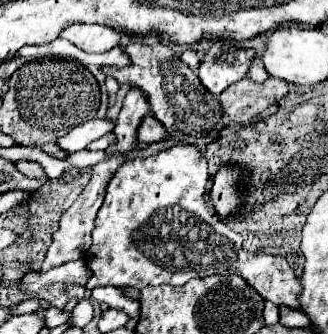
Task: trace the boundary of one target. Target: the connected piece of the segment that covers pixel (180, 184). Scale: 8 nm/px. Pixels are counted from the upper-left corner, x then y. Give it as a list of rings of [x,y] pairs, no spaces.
[[[174,145],[172,149],[164,149],[152,157],[136,157],[126,161],[118,173],[110,179],[106,189],[104,203],[98,211],[96,225],[92,231],[92,247],[88,249],[86,263],[92,271],[92,277],[86,289],[94,289],[100,285],[112,287],[148,287],[148,285],[184,285],[190,279],[206,277],[206,275],[226,275],[236,273],[244,277],[248,285],[252,285],[266,301],[274,305],[286,305],[292,309],[300,309],[300,279],[294,275],[294,269],[288,265],[284,257],[278,255],[252,255],[242,249],[242,237],[234,233],[228,225],[216,217],[216,211],[206,203],[206,181],[208,181],[208,165],[204,155],[192,145]]]

